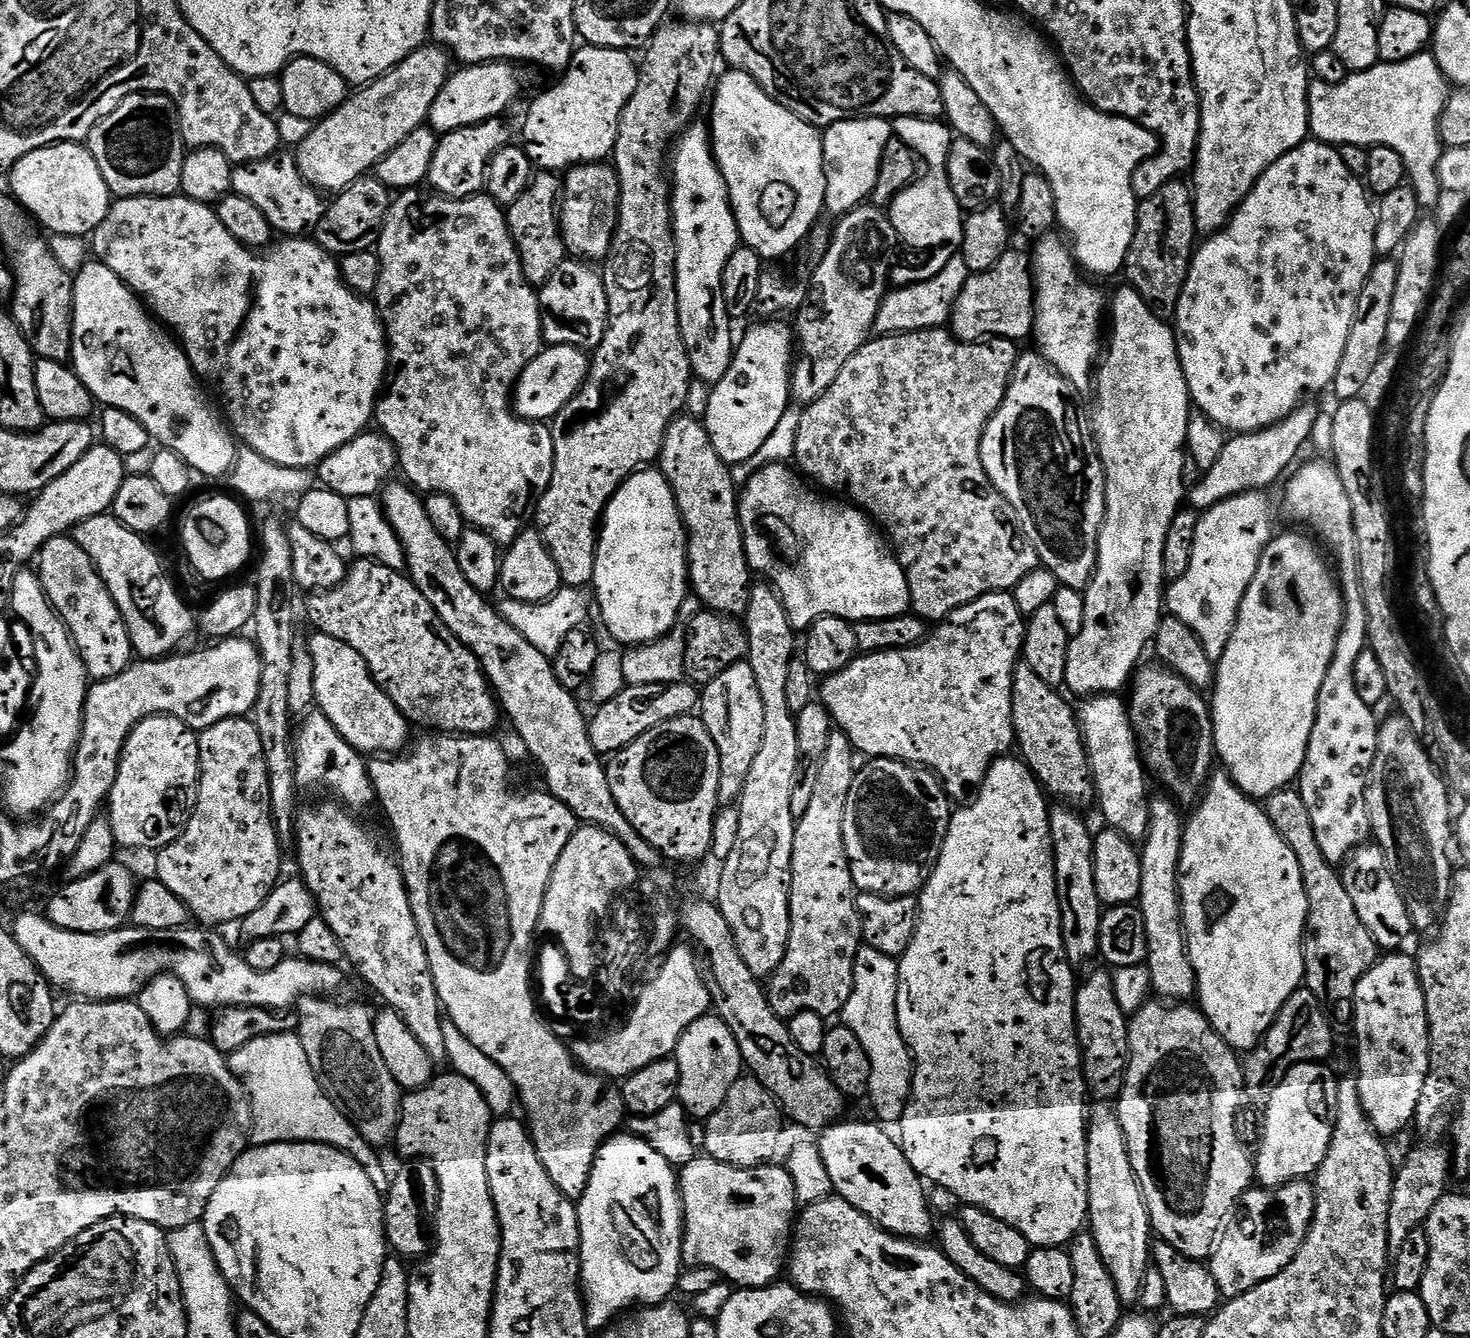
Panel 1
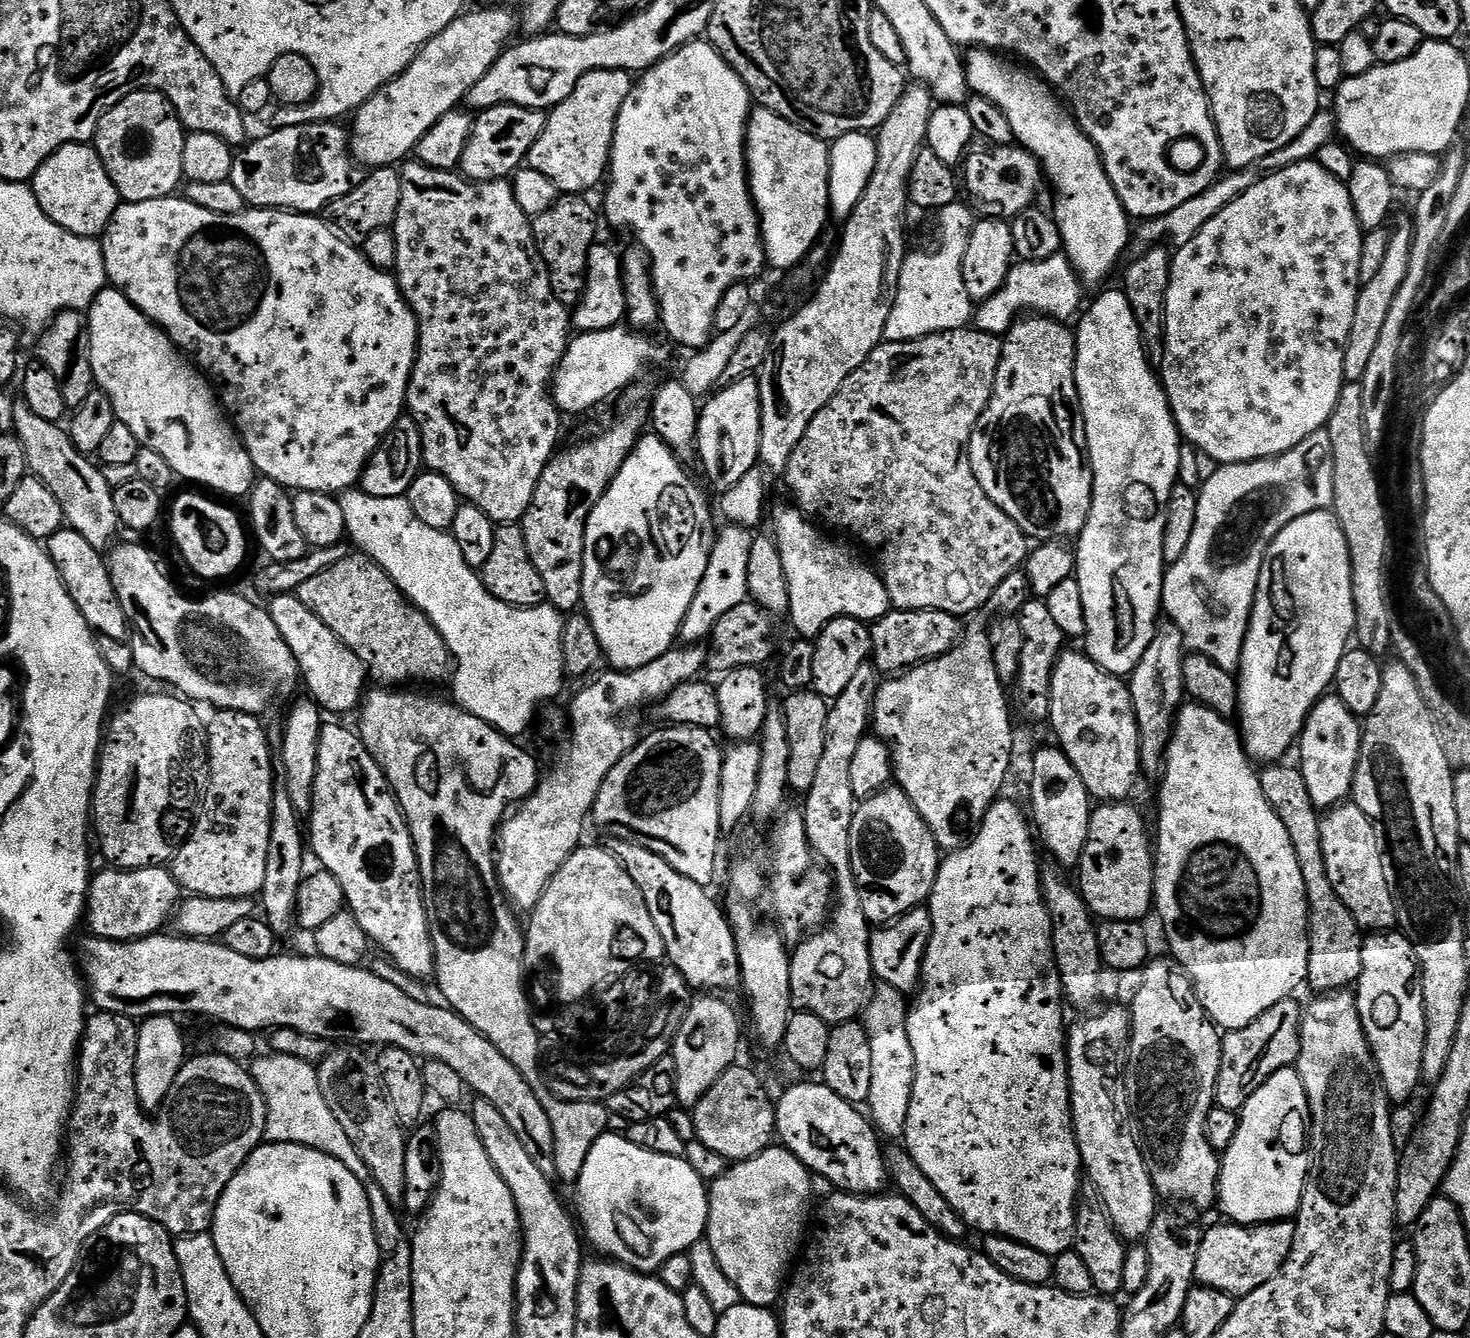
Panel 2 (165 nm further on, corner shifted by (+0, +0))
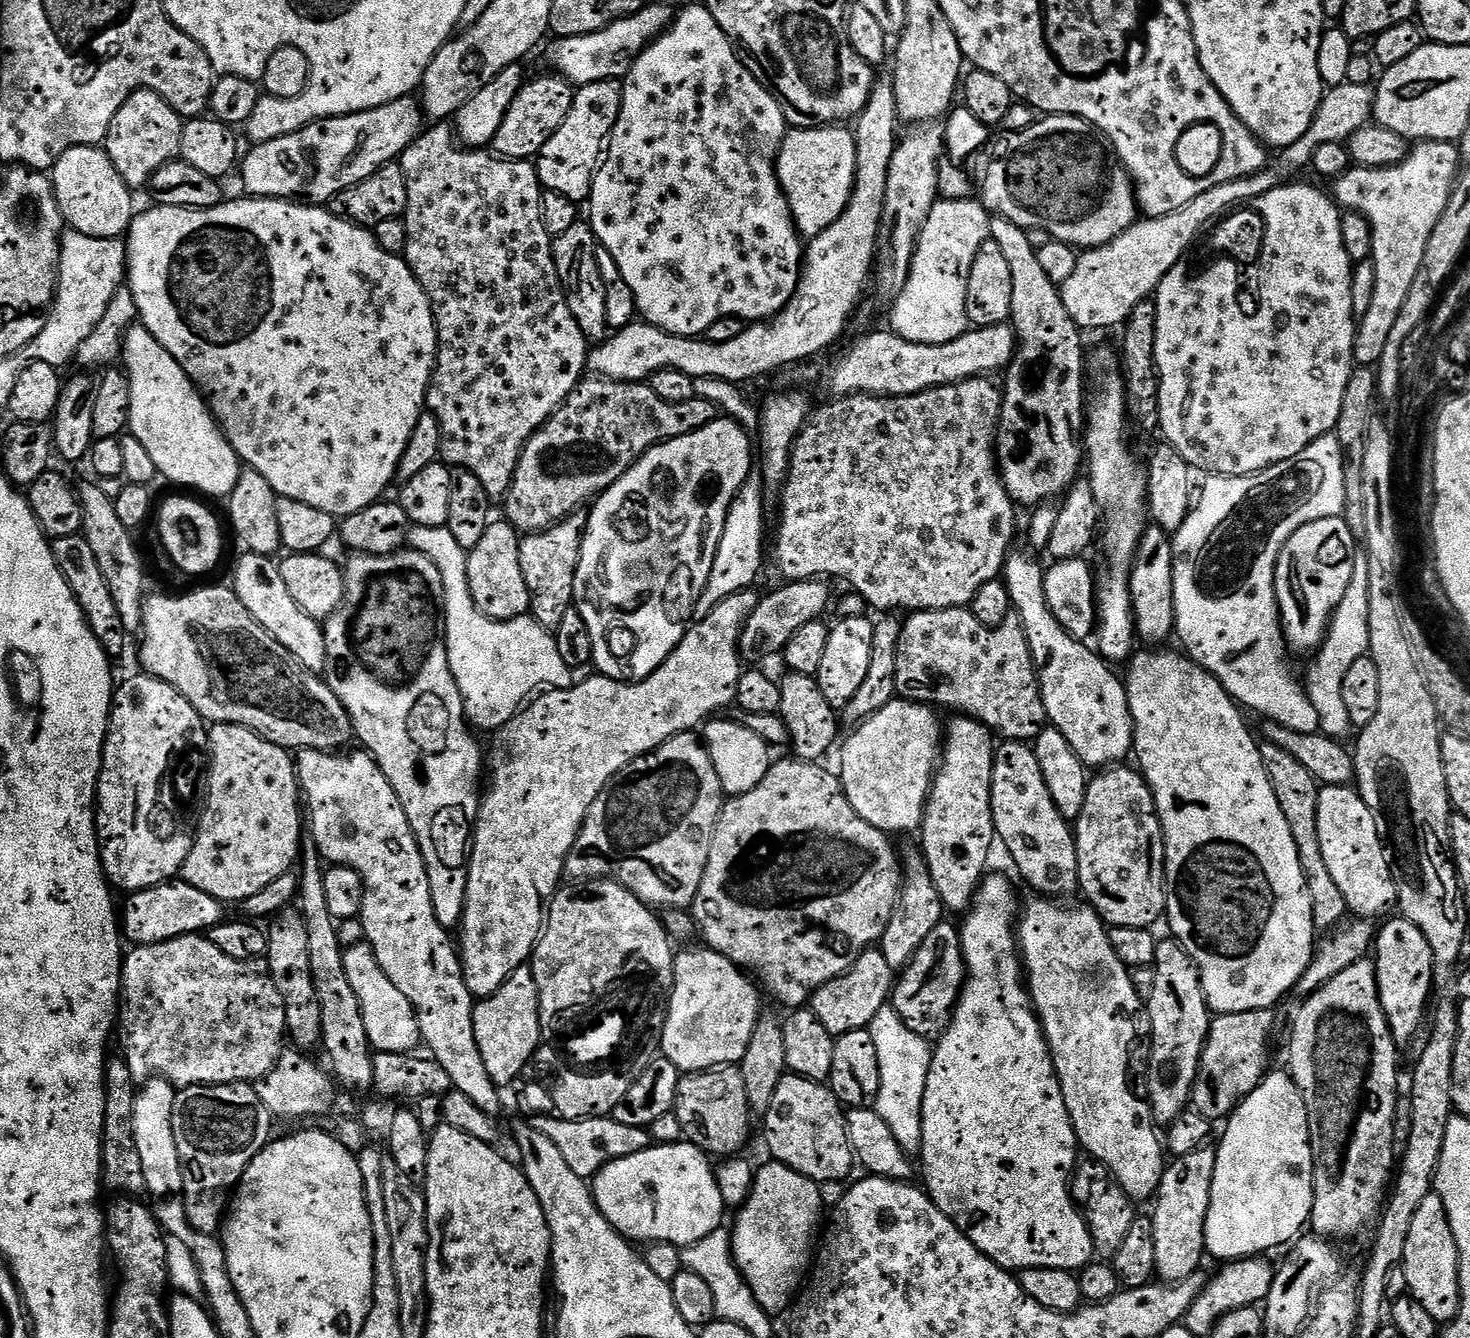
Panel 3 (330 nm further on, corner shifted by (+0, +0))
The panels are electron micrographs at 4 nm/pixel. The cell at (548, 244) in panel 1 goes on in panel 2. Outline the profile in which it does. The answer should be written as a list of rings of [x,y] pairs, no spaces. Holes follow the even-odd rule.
[[[564,194],[557,199],[554,206],[550,206],[550,210],[546,210],[542,214],[534,217],[532,229],[534,230],[534,238],[536,246],[540,249],[540,258],[544,261],[544,265],[548,267],[548,277],[552,283],[552,289],[560,303],[565,306],[575,306],[579,304],[581,295],[584,290],[583,275],[588,270],[588,252],[592,249],[592,245],[597,243],[596,236],[596,216],[598,220],[598,212],[587,204],[585,197],[580,194]]]

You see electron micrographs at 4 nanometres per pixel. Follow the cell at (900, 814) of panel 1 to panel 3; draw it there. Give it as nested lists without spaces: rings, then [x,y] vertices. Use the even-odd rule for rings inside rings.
[[[919,851],[903,853],[902,883],[896,909],[892,911],[890,922],[886,926],[883,938],[880,939],[879,949],[890,962],[894,970],[900,970],[911,960],[912,955],[926,942],[930,930],[945,919],[946,909],[934,882],[928,873],[928,864]]]

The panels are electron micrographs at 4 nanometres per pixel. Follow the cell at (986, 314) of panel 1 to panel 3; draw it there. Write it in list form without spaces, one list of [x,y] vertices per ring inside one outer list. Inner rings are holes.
[[[1346,83],[1328,88],[1324,97],[1320,99],[1320,109],[1317,110],[1316,116],[1310,122],[1310,130],[1306,130],[1306,134],[1302,134],[1302,138],[1298,138],[1298,142],[1283,149],[1281,156],[1284,157],[1281,158],[1280,164],[1274,165],[1275,163],[1273,163],[1271,166],[1266,166],[1261,172],[1255,172],[1246,178],[1222,182],[1218,186],[1198,194],[1198,198],[1186,202],[1186,206],[1165,216],[1153,215],[1151,218],[1137,219],[1136,223],[1131,224],[1122,235],[1114,238],[1110,243],[1103,244],[1100,248],[1081,251],[1077,255],[1076,268],[1070,274],[1070,278],[1066,278],[1066,282],[1059,285],[1062,302],[1077,328],[1087,330],[1087,328],[1112,328],[1115,324],[1123,325],[1127,321],[1128,315],[1134,310],[1134,306],[1149,299],[1162,282],[1164,275],[1184,257],[1192,240],[1200,233],[1200,227],[1205,222],[1218,214],[1228,212],[1238,202],[1250,202],[1250,198],[1258,198],[1270,190],[1279,188],[1281,184],[1291,181],[1293,179],[1292,172],[1298,171],[1299,168],[1307,169],[1311,165],[1312,155],[1314,150],[1318,150],[1318,146],[1326,146],[1326,142],[1344,144],[1357,130],[1373,119],[1372,107],[1375,101],[1376,93],[1372,84]]]

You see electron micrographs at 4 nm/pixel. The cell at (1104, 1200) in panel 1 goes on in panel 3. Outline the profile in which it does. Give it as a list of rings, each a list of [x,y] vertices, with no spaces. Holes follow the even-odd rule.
[[[1032,899],[1036,900],[1030,901],[1025,908],[1023,905],[1018,916],[1018,951],[1026,973],[1028,995],[1040,1017],[1079,1147],[1083,1151],[1085,1148],[1091,1159],[1101,1160],[1111,1170],[1113,1178],[1133,1202],[1151,1201],[1160,1189],[1166,1154],[1161,1139],[1159,1142],[1156,1138],[1158,1128],[1151,1107],[1128,1089],[1128,1051],[1136,1040],[1136,1015],[1142,1012],[1142,1001],[1132,984],[1132,973],[1114,954],[1108,928],[1091,904],[1080,902],[1077,908],[1071,908],[1068,902]]]

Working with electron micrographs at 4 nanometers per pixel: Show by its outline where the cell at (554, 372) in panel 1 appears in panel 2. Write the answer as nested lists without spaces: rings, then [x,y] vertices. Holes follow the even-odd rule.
[[[617,326],[611,328],[610,330],[602,330],[601,332],[582,332],[576,335],[573,335],[568,342],[568,349],[566,350],[566,354],[562,358],[562,362],[556,368],[556,375],[552,377],[552,399],[556,401],[557,409],[561,413],[567,414],[567,412],[588,412],[591,408],[596,408],[599,406],[603,400],[608,400],[611,398],[615,392],[620,392],[623,390],[627,384],[632,383],[642,372],[646,371],[651,364],[656,364],[660,359],[663,358],[664,352],[659,348],[658,345],[655,344],[652,340],[647,340],[647,335],[641,334],[639,331],[633,330],[628,326]]]

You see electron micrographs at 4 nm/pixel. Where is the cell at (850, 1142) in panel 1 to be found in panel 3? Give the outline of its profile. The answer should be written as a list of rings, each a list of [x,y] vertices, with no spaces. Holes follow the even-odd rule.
[[[785,1075],[762,1120],[764,1140],[772,1151],[773,1161],[817,1182],[847,1181],[852,1164],[854,1168],[854,1157],[848,1141],[846,1116],[831,1087],[804,1076]]]

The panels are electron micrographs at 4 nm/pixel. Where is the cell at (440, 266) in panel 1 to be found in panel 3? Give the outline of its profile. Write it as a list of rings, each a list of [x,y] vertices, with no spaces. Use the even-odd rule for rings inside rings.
[[[436,122],[431,127],[421,131],[420,137],[401,154],[398,161],[406,174],[408,183],[408,205],[402,217],[408,235],[408,245],[403,257],[408,261],[413,274],[432,300],[432,313],[436,315],[438,351],[436,369],[432,372],[432,381],[428,387],[426,408],[436,415],[440,423],[442,434],[440,456],[449,465],[475,474],[478,482],[482,482],[486,494],[493,501],[500,502],[507,497],[510,486],[514,482],[516,467],[526,442],[557,412],[560,405],[564,403],[564,399],[575,390],[585,375],[590,341],[582,334],[578,322],[574,322],[574,314],[570,314],[568,300],[564,297],[564,287],[558,278],[552,253],[554,237],[546,230],[546,222],[542,218],[544,192],[535,163],[531,159],[506,160],[488,150],[458,146],[458,137],[451,123]]]

